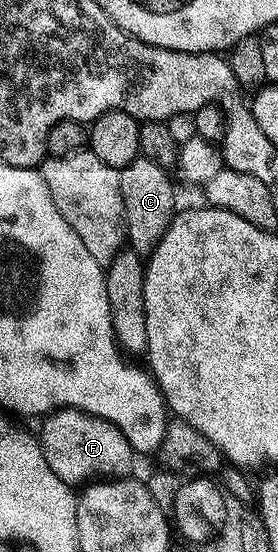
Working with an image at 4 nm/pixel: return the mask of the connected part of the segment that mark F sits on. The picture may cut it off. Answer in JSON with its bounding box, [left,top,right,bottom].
[38,408,135,487]

